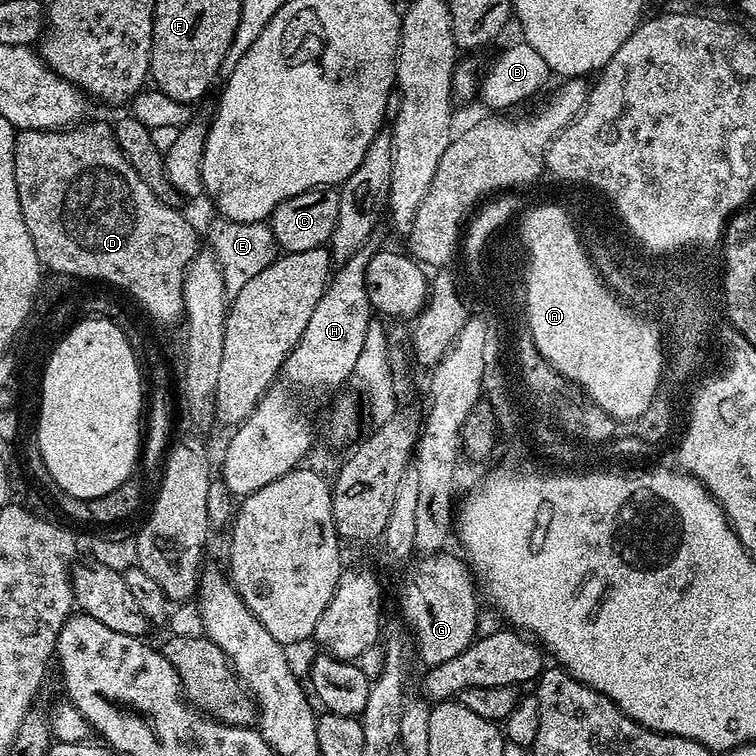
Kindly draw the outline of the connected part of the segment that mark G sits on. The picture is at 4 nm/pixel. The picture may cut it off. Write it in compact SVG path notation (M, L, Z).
M448 550L425 555L405 574L404 585L400 588L399 615L414 637L415 651L419 659L424 659L425 665L428 666L447 662L450 658L462 654L462 650L471 646L472 641L478 636L478 588L465 561L459 555L456 556L451 556Z

